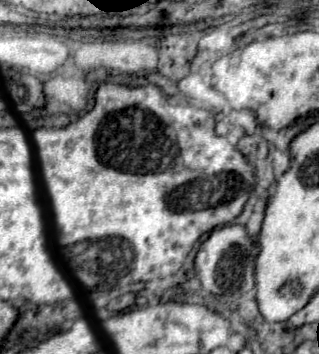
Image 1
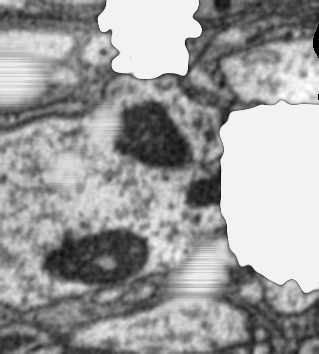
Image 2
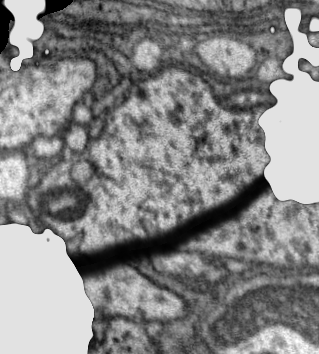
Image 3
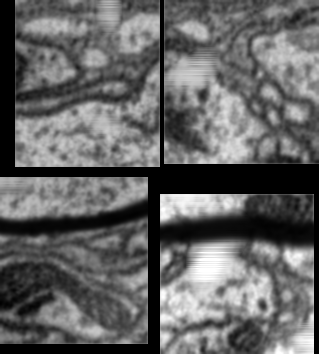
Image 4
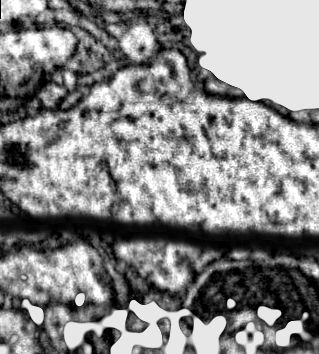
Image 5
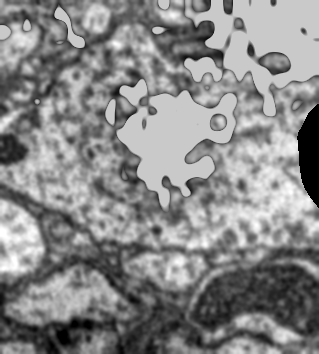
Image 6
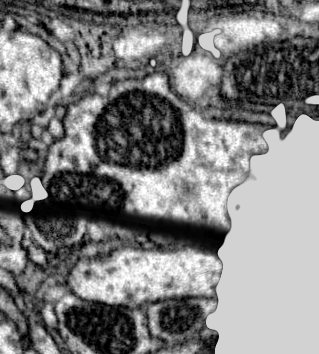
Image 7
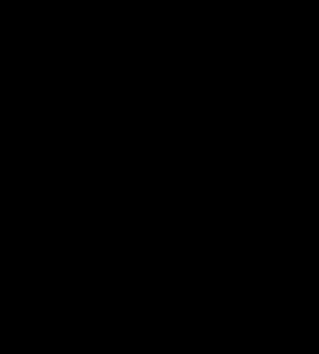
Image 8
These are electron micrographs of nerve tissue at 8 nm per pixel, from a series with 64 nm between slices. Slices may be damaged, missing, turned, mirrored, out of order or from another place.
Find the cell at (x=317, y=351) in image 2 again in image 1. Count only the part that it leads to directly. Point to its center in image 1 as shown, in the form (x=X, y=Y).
(x=308, y=352)

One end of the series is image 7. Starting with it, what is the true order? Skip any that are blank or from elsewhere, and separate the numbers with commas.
7, 1, 2, 4, 3, 6, 5

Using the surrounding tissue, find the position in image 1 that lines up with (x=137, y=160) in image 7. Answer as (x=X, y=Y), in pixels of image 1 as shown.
(x=139, y=169)

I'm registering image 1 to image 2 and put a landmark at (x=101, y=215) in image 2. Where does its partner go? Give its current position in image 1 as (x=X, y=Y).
(x=84, y=224)

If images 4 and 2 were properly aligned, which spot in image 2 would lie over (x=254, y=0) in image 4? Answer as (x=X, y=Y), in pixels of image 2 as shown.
(x=219, y=19)

